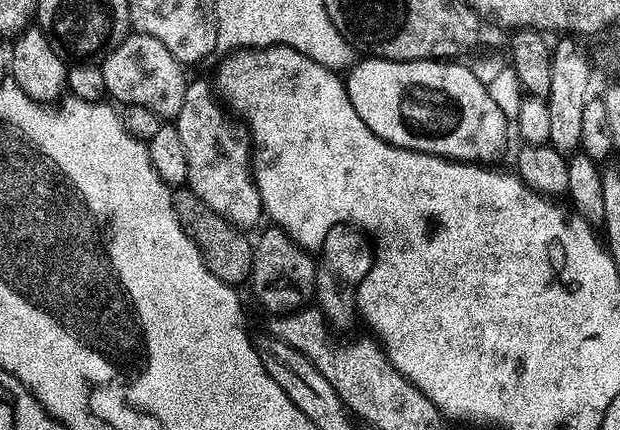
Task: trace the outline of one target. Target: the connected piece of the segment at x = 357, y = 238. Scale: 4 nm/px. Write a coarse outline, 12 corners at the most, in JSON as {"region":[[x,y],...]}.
{"region":[[339,224],[318,249],[315,303],[333,325],[357,315],[374,244]]}

